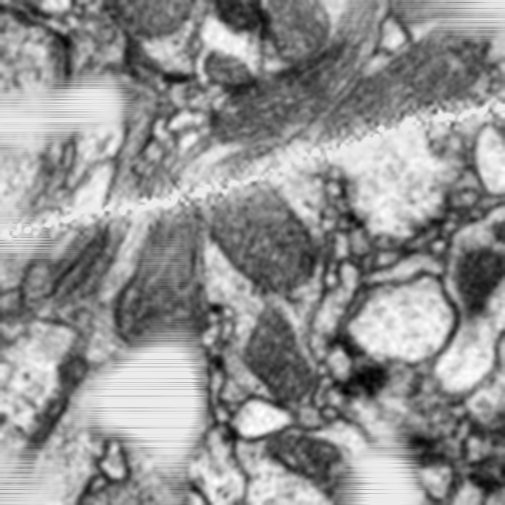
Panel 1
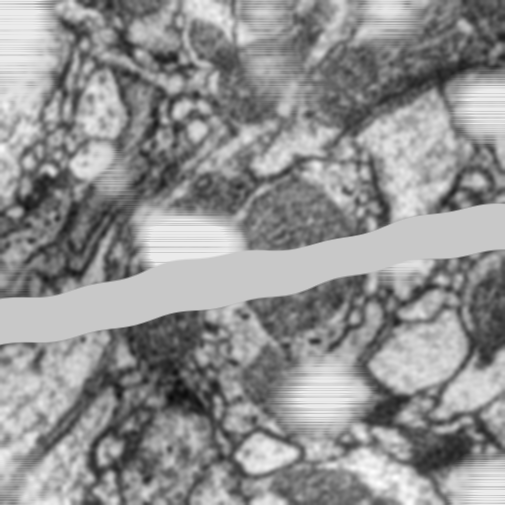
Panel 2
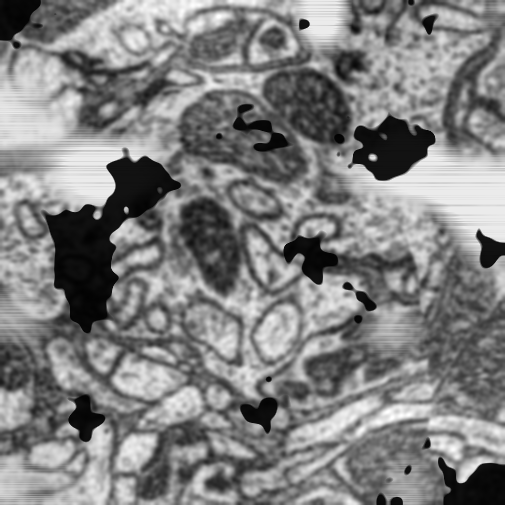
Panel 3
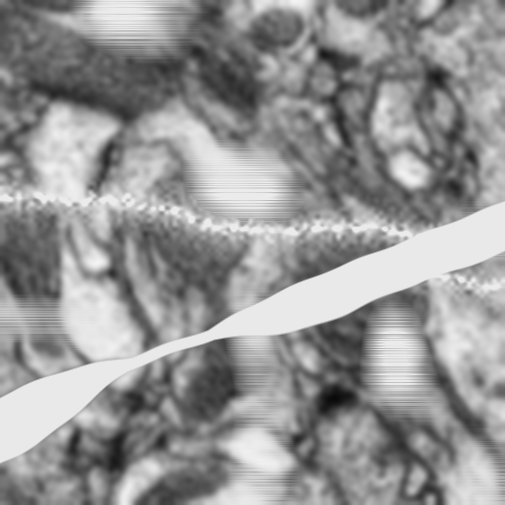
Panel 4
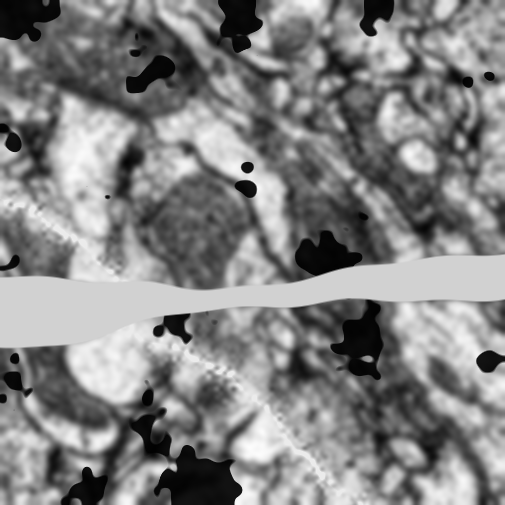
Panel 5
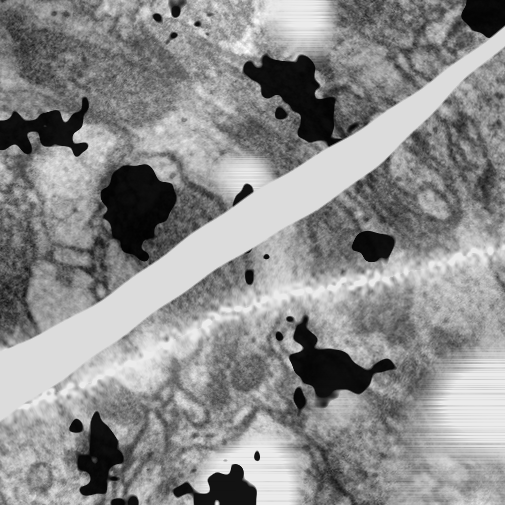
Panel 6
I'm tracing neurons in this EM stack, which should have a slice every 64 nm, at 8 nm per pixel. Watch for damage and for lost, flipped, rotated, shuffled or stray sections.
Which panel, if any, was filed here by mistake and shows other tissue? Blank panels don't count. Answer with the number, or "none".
3

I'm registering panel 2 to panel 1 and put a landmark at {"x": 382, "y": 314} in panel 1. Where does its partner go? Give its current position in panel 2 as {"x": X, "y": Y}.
{"x": 405, "y": 347}

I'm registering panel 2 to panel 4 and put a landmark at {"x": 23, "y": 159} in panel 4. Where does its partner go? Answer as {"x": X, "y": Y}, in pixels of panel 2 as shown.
{"x": 455, "y": 179}

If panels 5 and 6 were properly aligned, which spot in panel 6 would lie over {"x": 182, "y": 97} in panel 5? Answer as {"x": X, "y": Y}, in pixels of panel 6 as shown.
{"x": 167, "y": 104}

